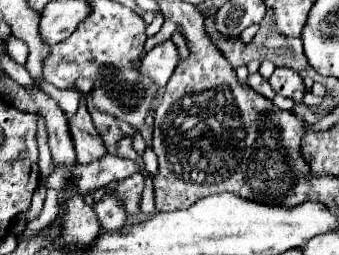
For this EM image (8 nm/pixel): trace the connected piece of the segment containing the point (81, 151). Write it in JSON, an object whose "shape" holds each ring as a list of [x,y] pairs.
{"shape":[[[80,93],[80,105],[78,111],[68,117],[68,127],[72,131],[72,143],[76,147],[76,161],[78,163],[92,163],[106,155],[106,147],[92,125],[90,113],[86,111],[86,99],[84,93]]]}

